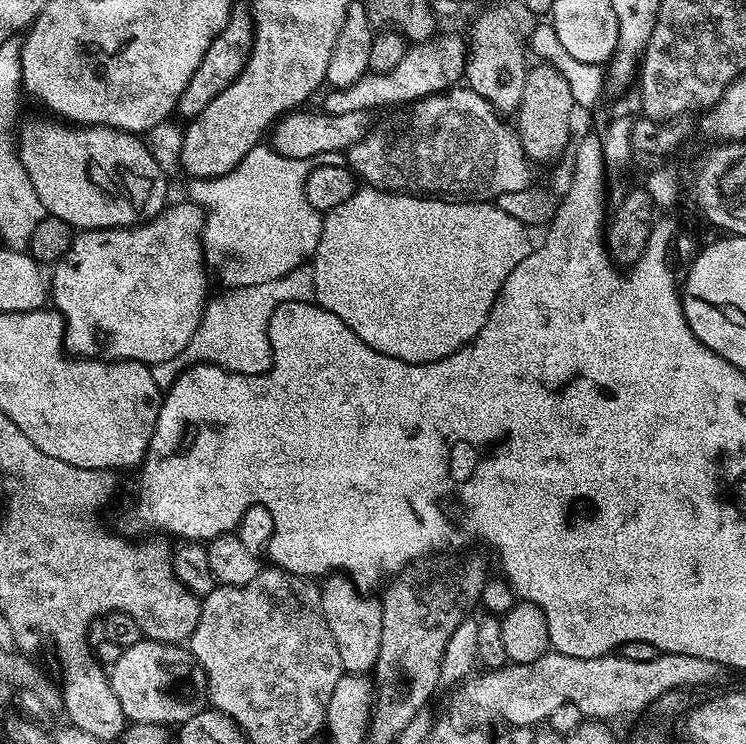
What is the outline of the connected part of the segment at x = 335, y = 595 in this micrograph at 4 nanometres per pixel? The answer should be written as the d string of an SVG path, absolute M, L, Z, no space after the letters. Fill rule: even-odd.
M343 574L329 575L320 589L322 614L326 618L326 626L330 626L330 634L334 634L334 646L338 646L345 673L368 674L375 669L378 646L382 642L382 610L381 601L372 598Z

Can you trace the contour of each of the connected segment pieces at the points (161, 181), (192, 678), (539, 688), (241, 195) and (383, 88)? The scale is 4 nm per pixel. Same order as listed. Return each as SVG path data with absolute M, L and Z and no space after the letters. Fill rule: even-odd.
M28 120L18 128L20 161L26 174L30 174L30 182L34 182L34 190L38 190L38 198L42 198L47 215L56 216L72 225L73 229L91 230L135 228L147 224L164 211L169 203L169 177L162 166L154 162L147 143L139 135L106 126L69 126L48 120Z
M143 639L123 649L117 656L120 657L110 667L110 679L118 706L122 706L124 711L125 721L133 724L150 722L165 726L179 725L182 716L176 712L164 712L175 706L175 696L192 696L195 692L205 691L204 671L198 667L187 647Z
M550 650L529 664L509 663L496 671L484 670L458 684L452 696L456 712L466 719L486 726L490 720L505 720L508 726L536 726L548 722L563 704L573 704L585 717L611 721L611 716L638 712L655 705L660 697L682 688L699 689L722 673L721 665L690 654L661 652L650 662L634 662L619 654L598 658L570 658L570 654ZM539 720L544 720L540 721Z
M274 150L260 151L246 154L234 174L213 180L193 179L188 188L187 199L200 205L206 213L202 233L205 265L215 279L217 276L224 283L225 289L258 286L258 282L274 282L274 278L290 274L290 270L311 261L322 234L324 216L306 202L304 189L306 178L314 166L313 161L288 158Z
M442 34L429 41L415 43L408 48L402 61L398 62L393 70L386 72L369 71L358 82L354 82L353 86L329 89L329 93L320 104L321 111L331 116L368 112L373 110L372 108L380 108L383 105L390 106L406 102L413 102L414 104L427 96L447 91L463 77L467 51L468 48L462 36L460 38L458 36L443 36Z

